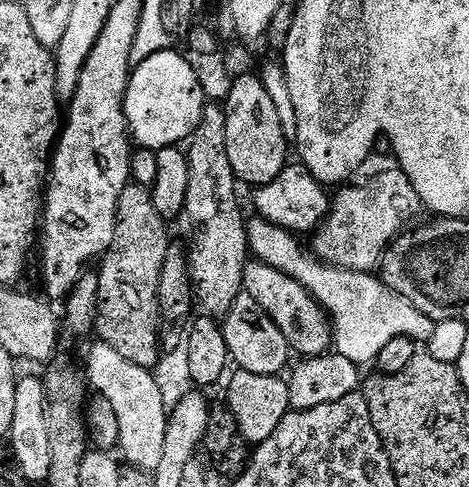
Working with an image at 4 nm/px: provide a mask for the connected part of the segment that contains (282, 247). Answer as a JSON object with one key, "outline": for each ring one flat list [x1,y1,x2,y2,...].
{"outline":[[253,219,248,222,247,228,252,256,298,281,319,302,331,318,335,351,351,359,351,363,365,367,368,361,369,364,376,362,379,351,383,351,391,339,409,337,418,343,428,343,431,339,435,322,393,289,388,289,380,276,327,265,306,246,305,250,289,230,280,229,269,221]]}

